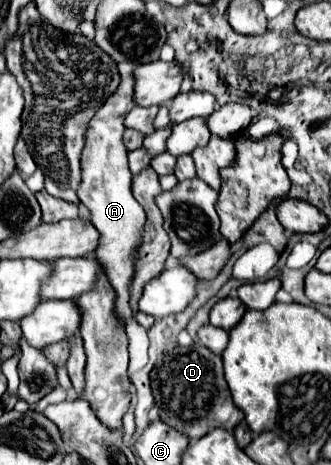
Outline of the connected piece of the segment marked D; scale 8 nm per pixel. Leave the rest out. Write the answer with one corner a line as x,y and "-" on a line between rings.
191,344
187,348
175,346
173,352
163,356
151,370
151,390
161,420
189,438
201,438
217,426
233,430
243,418
243,412
233,404
223,378
221,356
207,350
203,344

